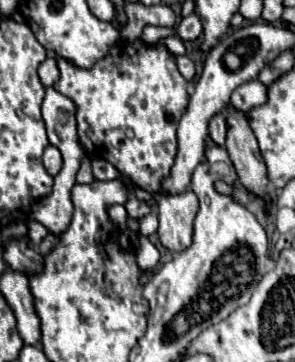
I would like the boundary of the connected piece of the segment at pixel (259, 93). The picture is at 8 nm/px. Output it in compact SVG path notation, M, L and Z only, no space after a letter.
M252 80L234 90L230 106L234 110L248 114L248 110L252 110L252 106L262 106L266 100L268 100L268 88L260 80Z

